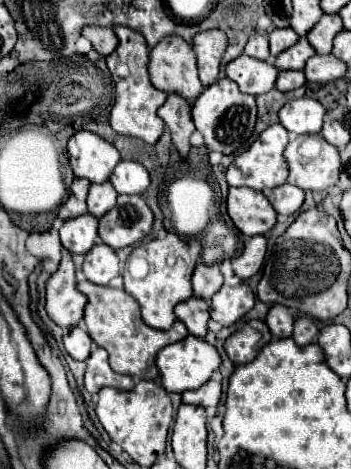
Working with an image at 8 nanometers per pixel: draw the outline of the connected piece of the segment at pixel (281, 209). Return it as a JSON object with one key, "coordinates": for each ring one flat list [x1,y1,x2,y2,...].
{"coordinates":[[290,183,280,185,280,187,276,187,272,191,270,203,274,205,276,213,280,213,280,215,292,215,304,203,304,191,294,187,294,185,290,185]]}

